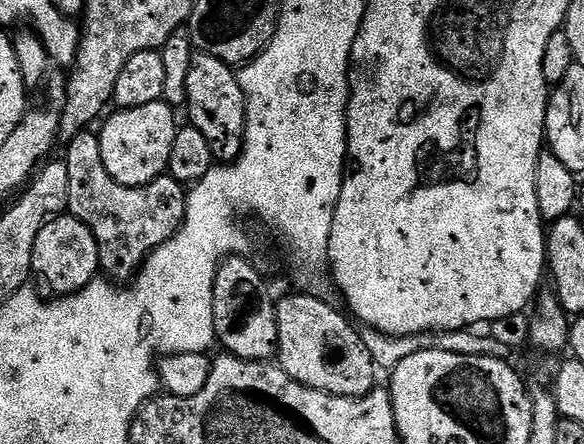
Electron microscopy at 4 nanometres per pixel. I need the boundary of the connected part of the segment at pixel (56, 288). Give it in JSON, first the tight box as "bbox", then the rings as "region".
{"bbox":[31,214,101,298],"region":[[[68,214],[54,216],[39,230],[39,238],[35,238],[35,250],[31,250],[31,262],[33,263],[33,276],[41,279],[47,287],[58,297],[64,298],[83,290],[88,284],[98,279],[101,272],[101,263],[99,262],[99,246],[95,242],[95,234],[79,222],[79,218]]]}

